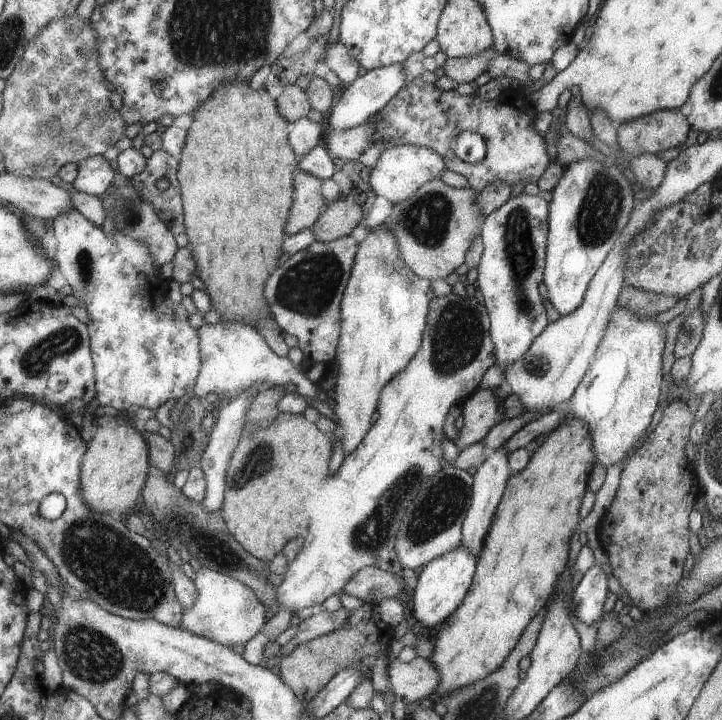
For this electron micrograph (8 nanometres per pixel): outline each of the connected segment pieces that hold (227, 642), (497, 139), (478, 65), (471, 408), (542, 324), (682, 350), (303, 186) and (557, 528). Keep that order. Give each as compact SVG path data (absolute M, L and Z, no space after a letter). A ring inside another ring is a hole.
M201 565L194 574L191 582L197 592L197 598L191 606L181 606L181 617L177 626L179 630L207 638L227 648L231 648L230 645L245 645L260 633L265 623L265 608L253 591L223 572L211 570L207 566Z
M419 77L403 86L389 102L371 117L375 132L371 136L373 145L383 142L385 149L394 145L417 145L433 150L444 160L445 169L465 178L467 187L479 192L495 180L507 186L521 181L536 184L551 162L545 152L543 136L533 130L533 114L527 108L525 95L519 89L503 89L493 100L480 100L476 95L459 96L453 90L439 91L434 84L425 84ZM471 130L483 138L485 156L474 164L461 162L453 148L459 132Z
M491 47L467 58L447 58L438 70L438 75L446 76L457 84L472 83L485 71L496 55Z
M477 390L462 403L463 426L456 430L453 444L457 450L463 450L471 444L481 441L487 432L497 423L498 400L492 390Z
M523 191L503 202L493 212L487 214L479 231L482 241L481 257L477 262L477 296L484 304L492 319L491 338L493 343L493 362L498 370L505 374L507 368L517 362L529 350L533 340L548 326L545 320L543 300L539 296L539 282L543 273L543 258L547 257L548 203L541 195L529 195Z
M697 306L697 308L686 316L679 328L679 332L677 332L675 346L673 347L673 356L675 356L675 359L691 357L691 354L693 354L699 345L703 324L703 314L701 314L701 308Z
M297 172L293 178L293 205L289 210L288 221L285 222L285 234L300 233L315 223L323 202L319 186L319 178L307 172Z
M571 418L565 420L565 424L561 424L557 430L546 434L545 441L533 452L524 470L510 474L507 478L476 557L472 587L465 594L461 605L438 625L439 631L431 644L432 652L428 660L440 678L431 695L445 698L457 688L471 686L473 682L497 670L508 657L509 650L520 640L529 622L547 605L557 578L565 570L569 538L579 522L580 514L577 514L577 510L587 488L589 468L594 461L595 451L585 422Z

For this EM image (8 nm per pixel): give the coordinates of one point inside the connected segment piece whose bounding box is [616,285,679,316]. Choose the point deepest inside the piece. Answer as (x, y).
(631, 298)

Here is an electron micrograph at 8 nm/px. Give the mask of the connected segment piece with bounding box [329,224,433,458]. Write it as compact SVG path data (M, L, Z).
M379 224L379 226L375 226L373 230L369 230L369 232L367 232L367 236L365 236L365 238L363 238L363 240L361 240L358 244L359 248L357 248L356 259L353 262L352 272L349 276L348 284L345 286L340 301L340 337L337 340L336 357L334 358L335 368L337 368L337 370L335 370L335 385L329 394L332 398L330 403L335 403L333 414L336 416L335 421L337 420L337 428L339 428L339 432L341 432L341 450L343 450L343 458L345 458L345 456L349 456L349 452L353 452L353 450L360 445L365 434L368 433L370 428L369 424L371 424L369 414L373 412L375 402L379 402L381 390L384 389L384 386L387 385L393 377L400 373L400 371L404 369L410 361L412 361L412 358L416 355L417 350L420 349L420 341L425 327L425 314L428 314L427 304L430 304L429 300L433 298L433 292L431 292L431 281L423 278L417 278L417 275L413 274L412 270L409 270L407 264L401 260L399 251L397 250L395 236L393 236L389 230L385 230L385 226L381 226L381 224Z

